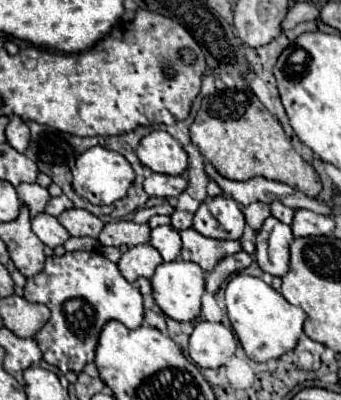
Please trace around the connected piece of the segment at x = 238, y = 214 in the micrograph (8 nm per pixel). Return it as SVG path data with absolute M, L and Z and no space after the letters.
M216 196L206 198L194 214L192 228L208 238L240 240L244 232L244 214L234 198Z

